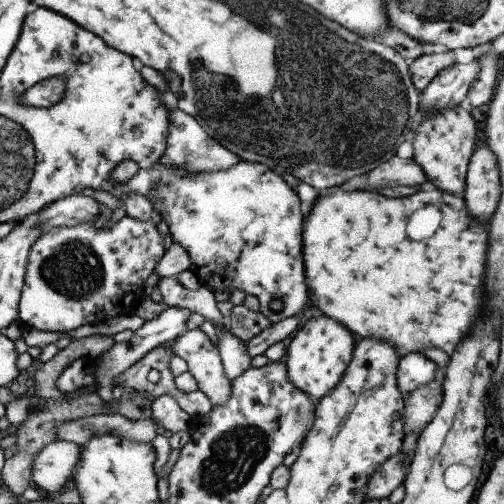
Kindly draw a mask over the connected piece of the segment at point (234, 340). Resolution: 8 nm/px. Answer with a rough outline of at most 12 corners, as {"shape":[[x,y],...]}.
{"shape":[[229,328],[217,330],[229,381],[251,366],[247,344]]}

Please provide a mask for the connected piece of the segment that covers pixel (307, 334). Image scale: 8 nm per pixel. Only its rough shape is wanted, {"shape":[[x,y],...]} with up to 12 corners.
{"shape":[[314,310],[288,341],[291,383],[317,402],[357,338]]}

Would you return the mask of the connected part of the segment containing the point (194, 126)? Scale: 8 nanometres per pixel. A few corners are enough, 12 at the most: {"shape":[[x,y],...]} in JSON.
{"shape":[[169,110],[161,162],[191,173],[230,170],[240,157],[183,110]]}

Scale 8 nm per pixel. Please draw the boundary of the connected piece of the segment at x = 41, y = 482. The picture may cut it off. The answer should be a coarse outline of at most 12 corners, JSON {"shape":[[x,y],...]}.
{"shape":[[61,440],[34,461],[33,484],[46,494],[77,474],[84,450]]}

